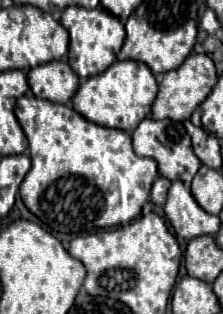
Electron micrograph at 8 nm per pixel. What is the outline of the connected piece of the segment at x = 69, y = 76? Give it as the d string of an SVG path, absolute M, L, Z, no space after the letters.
M51 61L33 67L27 77L35 97L53 103L67 103L79 87L79 79L67 61Z

